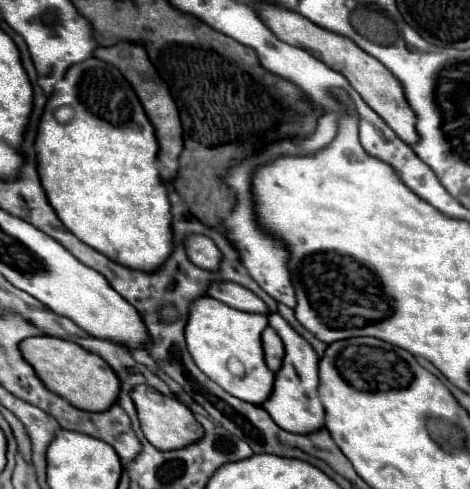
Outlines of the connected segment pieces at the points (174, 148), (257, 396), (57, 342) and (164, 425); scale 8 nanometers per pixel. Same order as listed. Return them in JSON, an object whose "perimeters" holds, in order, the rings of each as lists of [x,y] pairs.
{"perimeters":[[[[119,41],[113,47],[97,47],[93,57],[115,65],[121,71],[121,75],[129,81],[133,91],[137,93],[137,97],[139,97],[149,121],[155,127],[155,135],[157,135],[157,143],[159,143],[159,157],[157,157],[159,159],[159,175],[161,175],[163,181],[173,181],[173,177],[177,173],[177,167],[179,167],[177,159],[179,159],[179,153],[183,149],[181,119],[179,119],[177,105],[175,105],[175,101],[173,101],[173,97],[171,97],[171,93],[167,89],[167,83],[163,83],[163,79],[159,77],[157,69],[149,61],[145,47],[137,45],[137,43],[129,43],[129,41]]],[[[199,297],[191,303],[187,315],[187,325],[185,325],[187,351],[191,353],[195,365],[211,381],[221,385],[227,393],[247,403],[261,405],[273,389],[273,373],[267,369],[263,361],[263,347],[261,347],[261,331],[265,327],[267,327],[267,317],[261,313],[237,311],[217,299]]],[[[37,335],[25,339],[19,349],[23,359],[35,369],[43,385],[55,395],[69,401],[73,407],[81,411],[105,411],[117,401],[119,379],[115,377],[113,369],[99,355],[85,351],[77,343],[49,335]]],[[[149,385],[133,387],[131,399],[133,399],[135,409],[137,409],[141,431],[145,435],[145,439],[155,449],[161,449],[161,451],[181,449],[183,445],[189,445],[191,441],[197,441],[199,437],[203,437],[203,427],[195,421],[195,417],[189,411],[189,407],[183,405],[181,401],[177,401],[173,397],[165,397],[165,395],[161,395],[157,389],[153,389]]]]}

